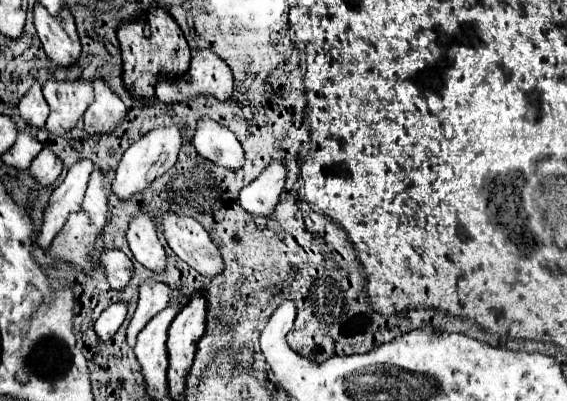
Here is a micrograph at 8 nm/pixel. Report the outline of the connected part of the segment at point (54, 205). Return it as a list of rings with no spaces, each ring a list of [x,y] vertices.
[[[80,161],[76,163],[66,179],[52,191],[48,205],[44,207],[44,221],[42,221],[42,229],[36,237],[36,245],[42,249],[48,249],[52,239],[60,233],[60,229],[64,227],[66,219],[70,213],[76,213],[80,209],[80,201],[82,195],[86,191],[88,185],[88,177],[92,173],[94,165],[92,161]]]

